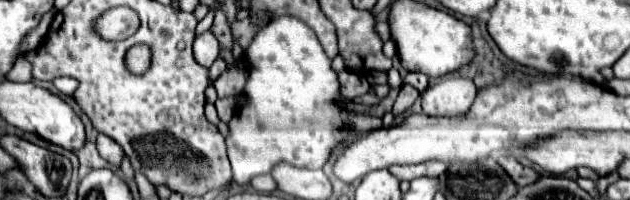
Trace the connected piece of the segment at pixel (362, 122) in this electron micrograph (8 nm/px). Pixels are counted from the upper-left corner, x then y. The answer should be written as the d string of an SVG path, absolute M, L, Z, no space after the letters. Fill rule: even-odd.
M281 16L261 28L247 48L247 60L251 64L251 72L247 78L245 94L249 96L249 104L239 110L231 118L229 136L227 136L227 152L229 162L233 168L233 180L237 184L249 184L253 176L269 174L271 168L279 162L289 162L297 168L317 170L323 168L331 150L347 138L341 130L355 130L355 132L369 132L381 126L379 118L365 116L365 114L349 114L341 108L339 100L339 80L337 72L331 70L331 60L325 56L315 32L293 16Z

